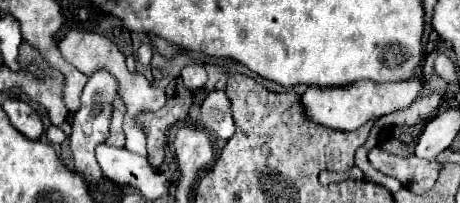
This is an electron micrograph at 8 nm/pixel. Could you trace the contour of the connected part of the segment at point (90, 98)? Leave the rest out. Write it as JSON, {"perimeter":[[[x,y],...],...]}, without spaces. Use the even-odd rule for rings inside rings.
{"perimeter":[[[98,70],[98,74],[92,74],[84,92],[82,92],[82,108],[74,114],[72,120],[72,136],[70,136],[70,148],[74,154],[74,166],[76,170],[84,174],[84,178],[90,184],[96,184],[102,180],[102,172],[98,170],[98,162],[94,158],[94,148],[102,142],[106,142],[110,134],[110,114],[112,114],[112,102],[118,98],[118,82],[110,78],[104,70]]]}

